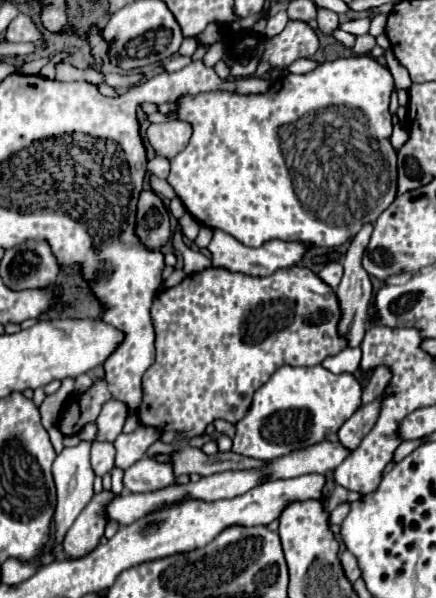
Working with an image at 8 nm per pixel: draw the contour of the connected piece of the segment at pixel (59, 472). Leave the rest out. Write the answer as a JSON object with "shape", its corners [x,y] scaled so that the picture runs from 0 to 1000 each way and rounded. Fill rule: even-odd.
{"shape":[[[183,737],[170,747],[147,747],[124,774],[119,774],[119,791],[124,791],[124,804],[128,804],[128,821],[133,821],[133,844],[128,844],[128,858],[124,858],[124,871],[128,871],[128,905],[142,905],[151,888],[165,881],[170,868],[183,861],[183,855],[202,844],[202,834],[211,834],[216,828],[216,788],[206,781],[206,744],[211,737]]]}

